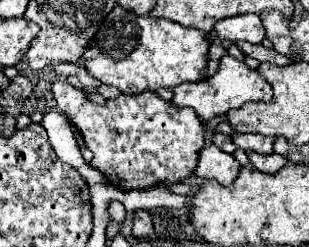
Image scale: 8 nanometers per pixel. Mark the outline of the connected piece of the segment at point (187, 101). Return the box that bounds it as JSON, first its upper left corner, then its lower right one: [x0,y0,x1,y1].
[173,56,273,122]

